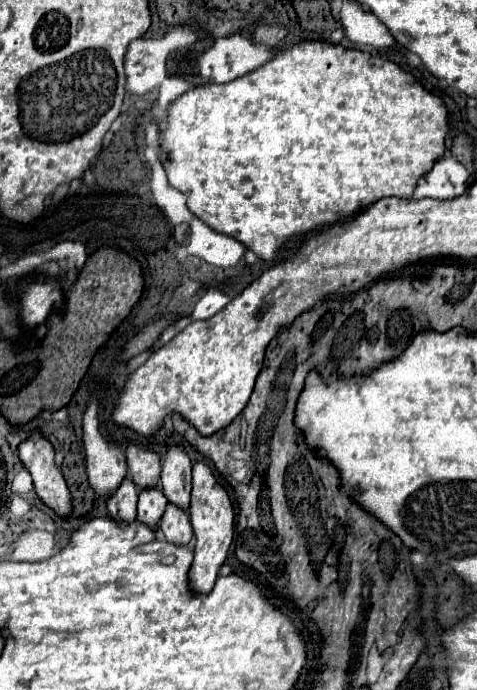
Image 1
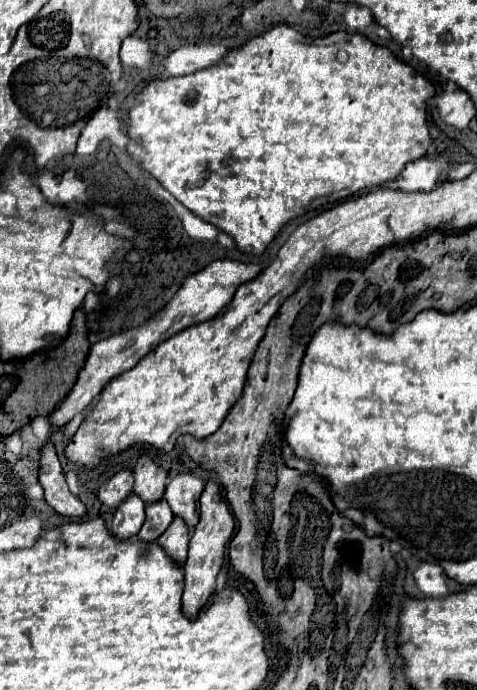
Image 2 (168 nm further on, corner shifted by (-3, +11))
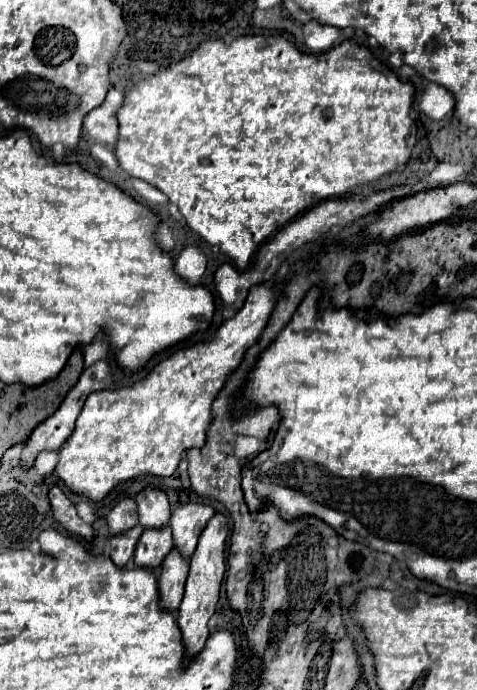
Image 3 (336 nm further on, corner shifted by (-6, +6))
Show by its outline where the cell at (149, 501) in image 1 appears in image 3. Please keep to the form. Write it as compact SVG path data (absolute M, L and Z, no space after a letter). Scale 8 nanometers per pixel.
M169 527L145 529L137 547L135 547L133 561L137 567L159 569L171 549L173 549L173 537L171 537Z

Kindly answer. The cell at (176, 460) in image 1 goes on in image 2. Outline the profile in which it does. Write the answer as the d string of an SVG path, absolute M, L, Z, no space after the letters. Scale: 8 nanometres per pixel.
M182 472L170 480L170 484L166 486L164 498L176 516L184 518L188 526L196 526L198 500L200 500L202 490L204 490L202 478L190 474L190 472Z

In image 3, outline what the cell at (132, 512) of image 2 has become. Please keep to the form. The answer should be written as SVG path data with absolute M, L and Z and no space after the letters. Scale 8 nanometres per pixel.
M137 525L137 527L133 527L131 531L127 531L123 535L111 537L111 541L109 541L109 545L111 545L111 561L117 567L125 567L131 561L137 539L141 537L141 533L143 533L143 529L141 529L141 525Z

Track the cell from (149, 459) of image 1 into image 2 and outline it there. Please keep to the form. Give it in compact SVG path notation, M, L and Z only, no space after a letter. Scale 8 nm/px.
M140 454L138 464L136 464L136 482L134 482L134 492L144 500L160 500L164 496L166 488L166 470L160 468L148 454Z

